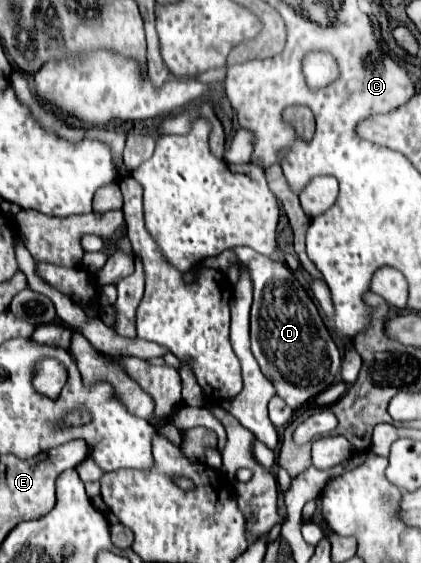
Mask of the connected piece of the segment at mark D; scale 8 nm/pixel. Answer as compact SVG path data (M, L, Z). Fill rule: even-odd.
M235 247L234 251L237 261L226 272L229 282L236 283L239 265L245 264L249 265L255 287L251 307L251 351L277 395L295 409L337 383L341 353L321 321L315 303L285 263L259 255L249 247Z

